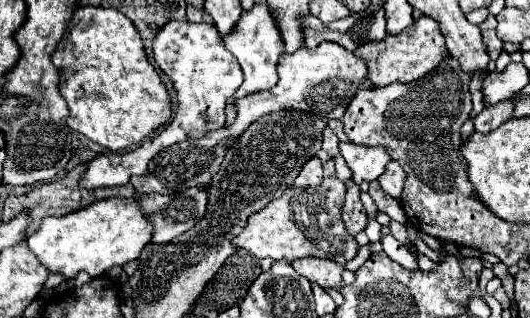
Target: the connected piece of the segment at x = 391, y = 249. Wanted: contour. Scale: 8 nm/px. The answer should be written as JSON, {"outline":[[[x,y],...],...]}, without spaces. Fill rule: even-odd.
{"outline":[[[391,234],[381,236],[381,244],[383,244],[383,252],[385,252],[391,260],[395,260],[395,262],[399,262],[401,266],[411,268],[411,270],[417,270],[417,268],[419,268],[415,254],[413,254],[407,246],[399,244]]]}

